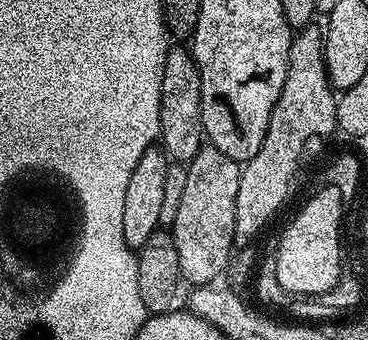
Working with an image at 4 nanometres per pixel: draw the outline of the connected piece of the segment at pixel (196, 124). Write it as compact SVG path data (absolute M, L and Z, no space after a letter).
M184 46L169 47L166 54L166 66L162 70L162 90L160 91L160 135L158 140L163 151L176 162L192 160L198 154L198 150L205 147L206 144L202 126L202 78L196 65L196 59Z

